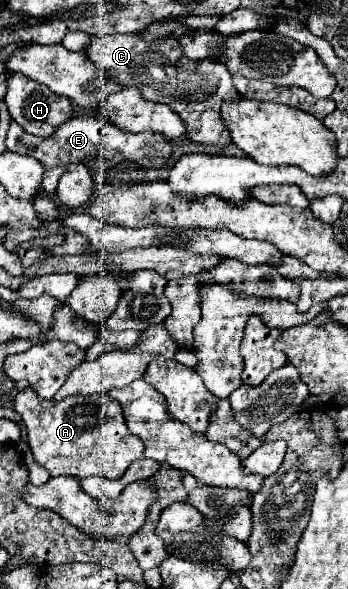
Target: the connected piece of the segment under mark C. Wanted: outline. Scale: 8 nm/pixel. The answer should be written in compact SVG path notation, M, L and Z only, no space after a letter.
M115 34L115 36L101 36L93 38L91 46L85 54L103 70L105 78L117 78L123 86L133 86L143 92L147 100L157 100L173 108L185 120L187 132L185 136L193 142L201 144L215 144L215 146L229 146L231 136L221 122L219 108L223 100L239 98L231 82L229 70L211 60L191 60L183 54L177 40L167 38L155 44L147 44L137 34Z

